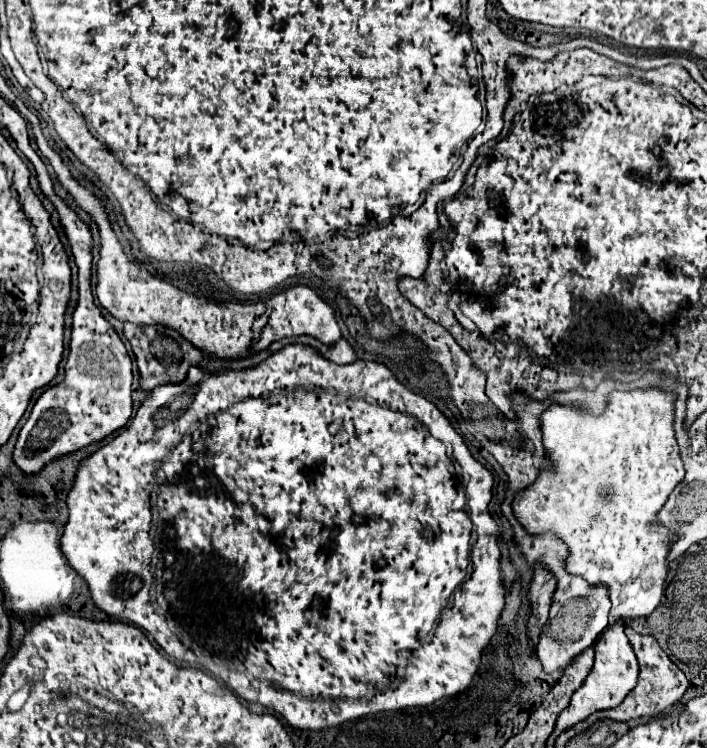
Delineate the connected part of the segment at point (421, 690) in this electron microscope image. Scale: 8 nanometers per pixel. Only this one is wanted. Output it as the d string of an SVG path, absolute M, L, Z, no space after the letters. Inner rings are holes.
M288 344L282 350L270 354L264 362L246 370L222 370L218 374L206 374L200 366L192 366L190 372L180 384L156 386L138 408L132 424L128 424L118 436L114 436L108 444L98 448L78 466L74 486L68 494L70 516L64 526L60 546L72 568L86 580L94 604L108 616L132 622L134 626L146 630L174 660L208 670L218 680L222 680L228 690L236 692L236 696L246 702L258 702L264 708L278 712L292 728L298 730L320 732L366 714L402 710L408 706L430 706L436 700L450 698L466 690L474 674L478 672L482 650L496 634L498 620L506 604L506 586L500 568L500 528L488 512L494 476L478 460L472 458L462 436L454 430L450 420L436 408L436 404L402 386L388 366L374 360L358 360L348 366L338 366L320 356L320 352L308 344ZM196 420L202 420L200 429L184 436L188 432L188 426ZM157 460L162 460L160 468ZM155 485L158 486L158 496L150 512L150 492ZM366 506L374 506L382 516L370 516L370 510L366 510ZM408 538L418 540L412 542ZM130 578L140 578L142 582L136 592L130 590ZM432 632L434 638L428 642L428 648L412 658L414 650L420 648L420 644Z

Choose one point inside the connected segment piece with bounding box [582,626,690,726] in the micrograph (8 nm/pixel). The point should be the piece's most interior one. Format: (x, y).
(661, 683)

